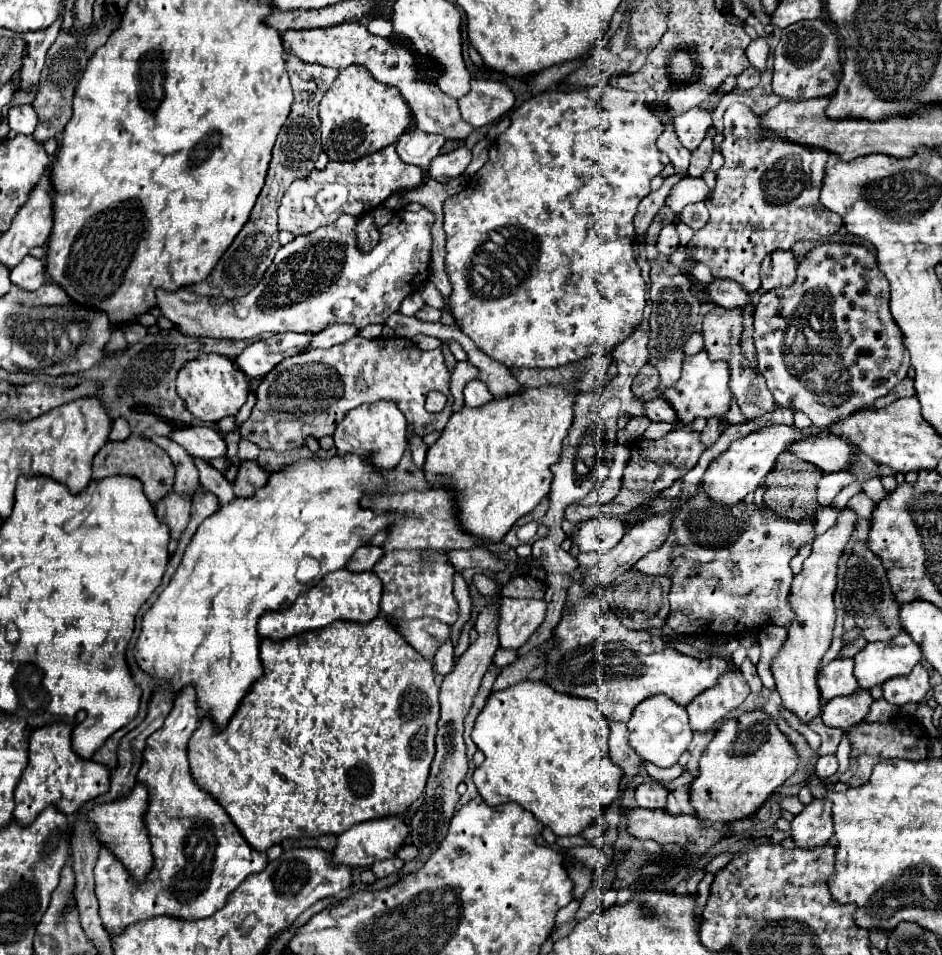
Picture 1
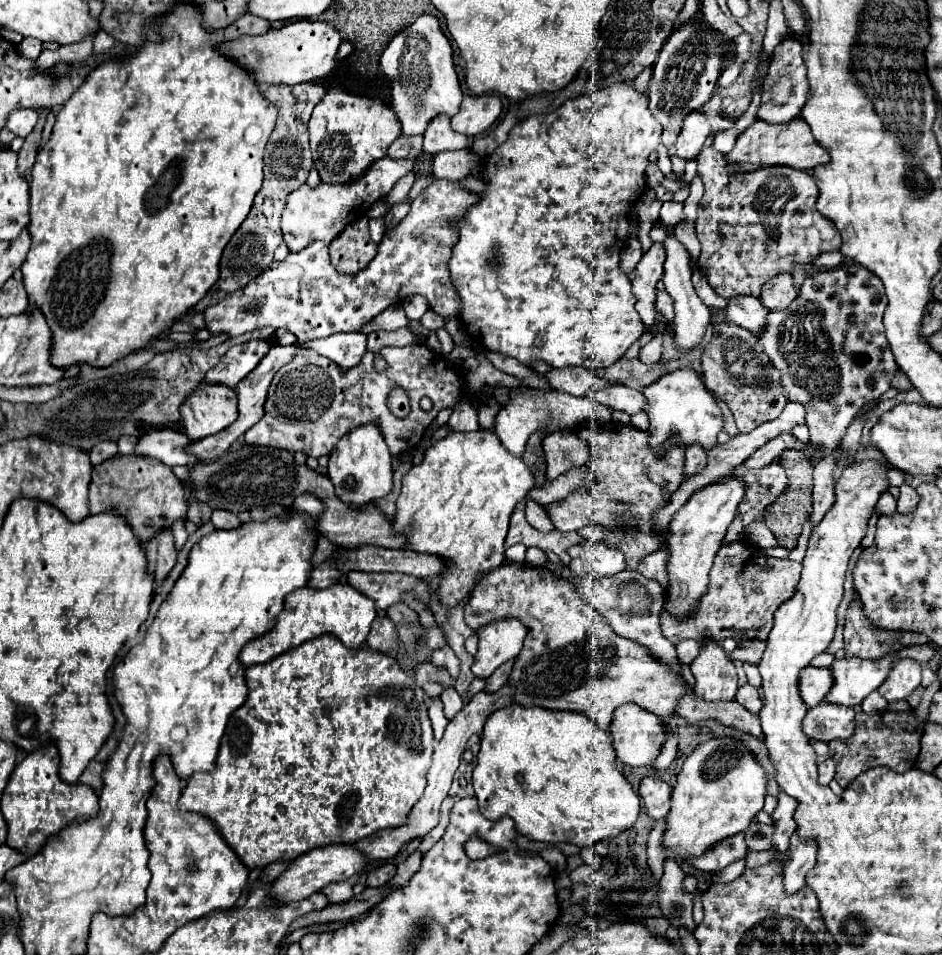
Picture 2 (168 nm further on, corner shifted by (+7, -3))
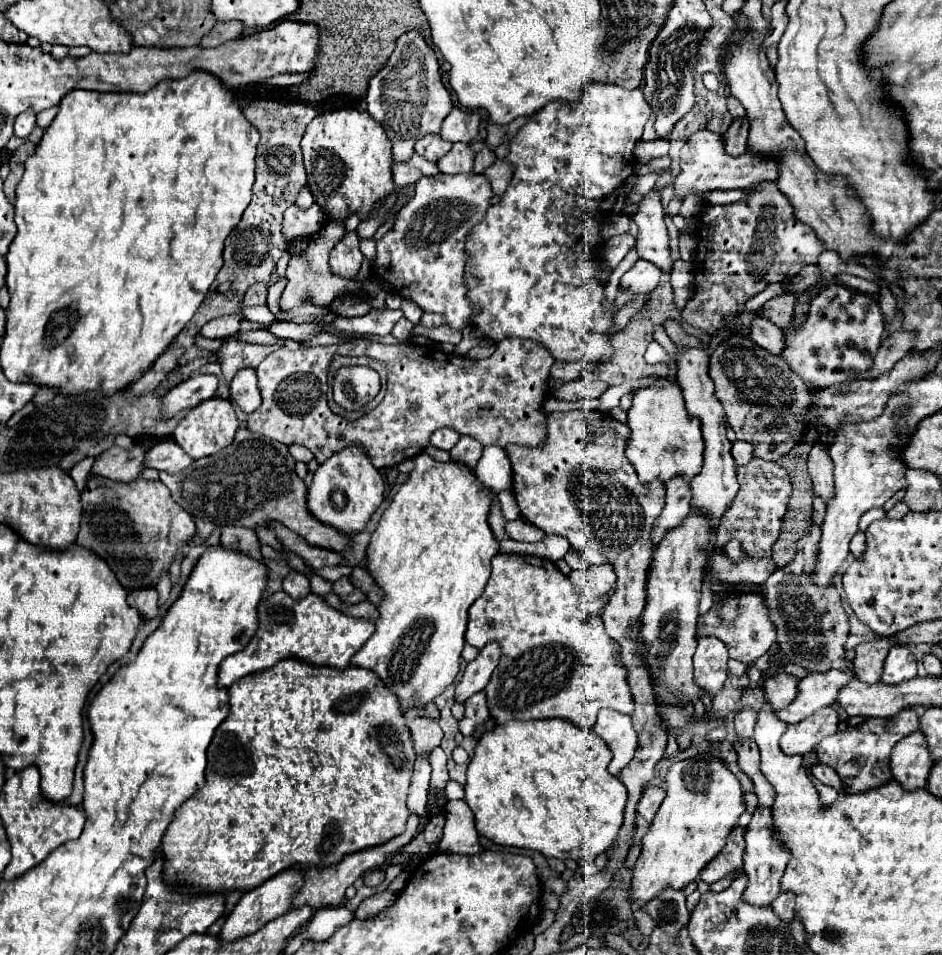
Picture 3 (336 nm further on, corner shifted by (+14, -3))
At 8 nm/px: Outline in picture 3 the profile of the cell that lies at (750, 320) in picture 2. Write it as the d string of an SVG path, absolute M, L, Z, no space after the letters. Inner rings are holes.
M756 317L752 321L752 333L750 339L760 345L762 349L770 351L772 355L780 355L786 345L786 335L782 329L778 329L774 323L770 323L766 317Z

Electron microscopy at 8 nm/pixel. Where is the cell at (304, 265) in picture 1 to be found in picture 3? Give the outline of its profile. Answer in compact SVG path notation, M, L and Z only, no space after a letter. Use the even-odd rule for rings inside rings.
M438 173L434 177L422 177L420 181L416 181L414 197L400 209L394 229L388 231L378 241L376 275L388 281L402 297L416 301L424 311L442 313L452 329L464 329L476 313L476 305L468 299L468 289L464 279L464 267L468 261L464 243L466 243L466 235L470 233L470 227L474 227L484 219L492 195L494 191L490 187L490 181L484 175L474 175L474 173L468 175Z

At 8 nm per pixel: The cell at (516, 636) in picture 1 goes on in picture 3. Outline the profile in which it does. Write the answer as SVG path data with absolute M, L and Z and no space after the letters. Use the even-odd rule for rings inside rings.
M488 643L478 653L478 657L472 663L468 663L466 671L462 673L462 679L456 685L454 699L458 703L464 703L468 697L472 697L474 693L482 691L486 687L492 671L496 669L498 659L500 659L500 647L498 647L498 643Z

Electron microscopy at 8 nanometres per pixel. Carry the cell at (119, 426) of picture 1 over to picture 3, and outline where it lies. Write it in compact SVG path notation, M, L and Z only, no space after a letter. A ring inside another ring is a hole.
M88 457L88 459L80 461L80 463L70 471L70 477L74 479L78 491L80 491L82 487L86 487L86 481L88 481L88 477L90 477L90 469L92 469L92 463L94 463L94 459Z

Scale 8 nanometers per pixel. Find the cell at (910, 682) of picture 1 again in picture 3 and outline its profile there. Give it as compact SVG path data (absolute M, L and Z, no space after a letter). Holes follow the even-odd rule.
M894 645L888 651L886 663L884 663L884 675L882 675L882 683L888 685L896 685L902 683L906 679L914 679L916 677L916 657L910 651L908 645Z

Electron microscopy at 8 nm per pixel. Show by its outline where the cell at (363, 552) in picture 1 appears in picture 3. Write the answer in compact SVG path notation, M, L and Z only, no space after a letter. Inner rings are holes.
M292 571L290 575L284 577L284 581L282 581L282 591L286 591L292 599L302 599L302 597L306 597L306 595L310 593L310 591L306 591L306 585L308 585L306 575Z

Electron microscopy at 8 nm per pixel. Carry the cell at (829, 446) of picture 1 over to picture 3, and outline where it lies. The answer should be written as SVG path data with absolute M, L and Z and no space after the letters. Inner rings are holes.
M736 441L732 445L732 457L736 465L746 465L752 459L752 445L748 445L746 441Z

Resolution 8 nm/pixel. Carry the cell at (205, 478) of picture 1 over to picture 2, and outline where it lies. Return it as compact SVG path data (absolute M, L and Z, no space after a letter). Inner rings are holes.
M213 509L213 513L211 513L211 523L213 523L217 529L233 529L233 527L241 525L241 521L237 519L237 515L229 513L227 509Z

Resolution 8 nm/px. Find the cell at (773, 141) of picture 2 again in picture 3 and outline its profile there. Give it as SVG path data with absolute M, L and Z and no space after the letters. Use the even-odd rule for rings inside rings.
M698 131L688 137L686 145L680 149L680 173L674 179L674 195L684 199L686 195L700 197L706 191L728 191L758 185L762 181L776 181L778 165L774 161L758 159L758 155L746 151L742 157L730 157L722 145L722 135L712 131Z

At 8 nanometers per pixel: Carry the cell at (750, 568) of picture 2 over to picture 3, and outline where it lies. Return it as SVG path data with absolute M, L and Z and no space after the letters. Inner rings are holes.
M740 591L726 597L720 605L716 605L714 609L710 609L706 615L698 619L698 635L720 637L726 643L730 657L744 663L752 663L758 657L766 655L768 651L772 651L776 643L776 629L768 619L768 611L764 607L762 595L746 595Z

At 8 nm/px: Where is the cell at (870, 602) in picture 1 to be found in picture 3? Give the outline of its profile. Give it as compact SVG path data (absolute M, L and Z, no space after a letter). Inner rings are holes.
M864 643L856 649L856 677L862 683L878 683L882 677L882 665L890 647L874 647L874 643Z

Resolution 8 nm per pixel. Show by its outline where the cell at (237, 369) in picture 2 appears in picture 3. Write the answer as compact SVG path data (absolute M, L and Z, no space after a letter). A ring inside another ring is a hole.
M198 375L194 379L186 379L182 385L166 393L166 417L176 417L180 411L188 411L204 399L214 397L216 387L218 379L214 375Z

